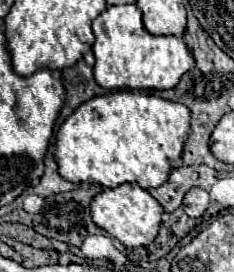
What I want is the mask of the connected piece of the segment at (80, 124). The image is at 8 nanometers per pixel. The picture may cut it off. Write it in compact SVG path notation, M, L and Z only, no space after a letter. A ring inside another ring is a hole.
M115 91L93 97L81 103L71 117L59 127L55 157L59 173L73 183L99 183L103 187L119 187L123 183L137 183L143 189L159 187L169 181L169 173L181 163L183 147L191 131L191 111L183 103L167 101L139 91Z

